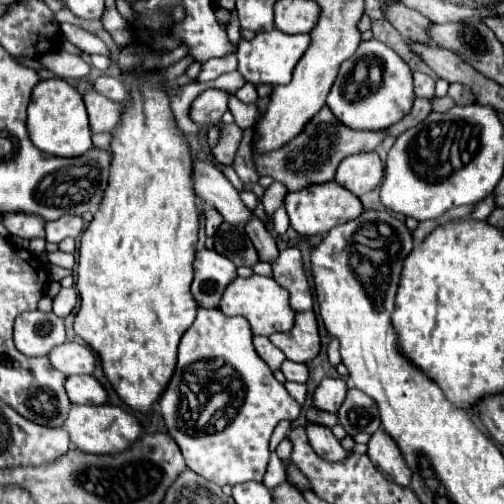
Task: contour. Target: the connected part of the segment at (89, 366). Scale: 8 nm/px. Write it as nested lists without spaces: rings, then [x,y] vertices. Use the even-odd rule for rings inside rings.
[[[64,342],[56,346],[48,354],[48,358],[50,358],[50,364],[66,376],[92,374],[96,366],[96,358],[92,350],[86,344],[78,344],[78,342]]]

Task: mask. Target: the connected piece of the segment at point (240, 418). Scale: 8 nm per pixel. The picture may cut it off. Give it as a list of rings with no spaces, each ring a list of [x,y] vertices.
[[[198,308],[194,324],[184,332],[178,346],[178,364],[174,376],[160,398],[160,410],[168,434],[176,440],[188,468],[202,478],[224,486],[248,480],[262,482],[268,464],[268,442],[280,420],[296,420],[302,406],[272,376],[272,370],[256,356],[252,348],[252,330],[244,318],[228,318],[218,308]]]

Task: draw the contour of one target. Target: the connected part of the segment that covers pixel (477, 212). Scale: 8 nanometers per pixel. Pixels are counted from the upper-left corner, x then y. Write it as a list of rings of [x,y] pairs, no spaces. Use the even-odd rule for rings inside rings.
[[[494,194],[486,196],[482,202],[478,202],[470,214],[470,218],[474,220],[486,220],[490,216],[490,212],[496,208],[496,202],[494,202]]]

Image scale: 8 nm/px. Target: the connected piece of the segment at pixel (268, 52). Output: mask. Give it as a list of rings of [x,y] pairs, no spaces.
[[[280,30],[270,32],[258,32],[252,40],[240,40],[238,42],[238,70],[246,78],[246,82],[254,84],[288,84],[292,80],[292,70],[298,64],[298,60],[304,56],[304,52],[310,46],[310,34],[284,34]]]

